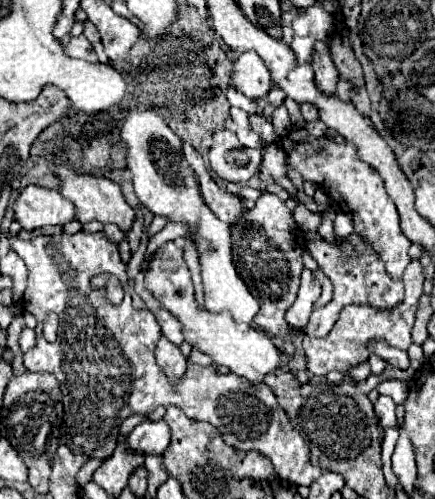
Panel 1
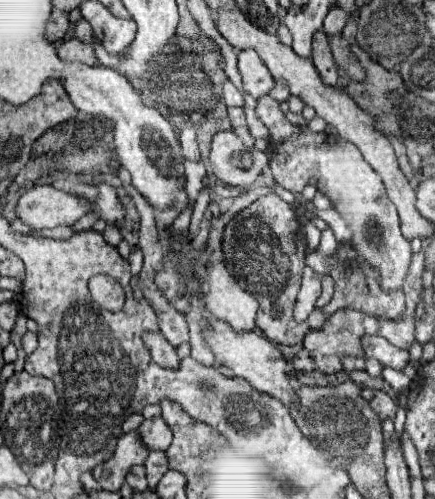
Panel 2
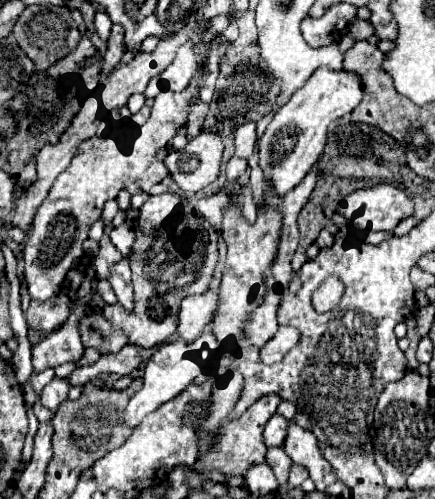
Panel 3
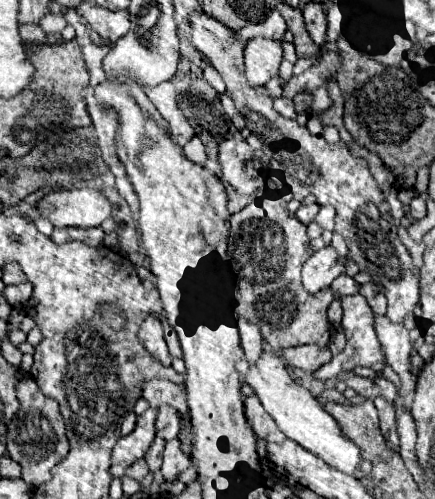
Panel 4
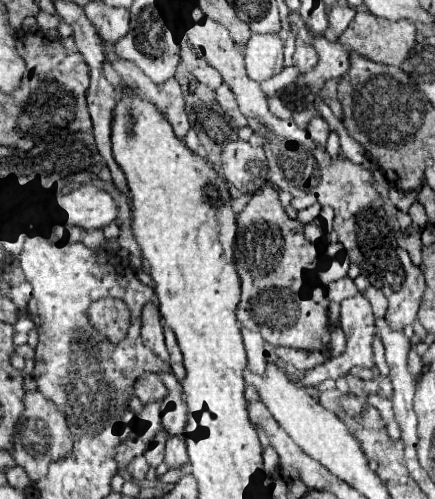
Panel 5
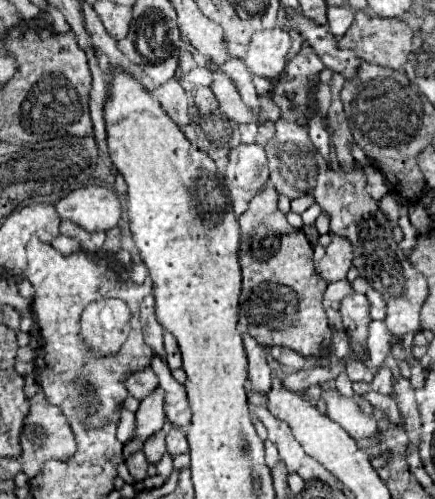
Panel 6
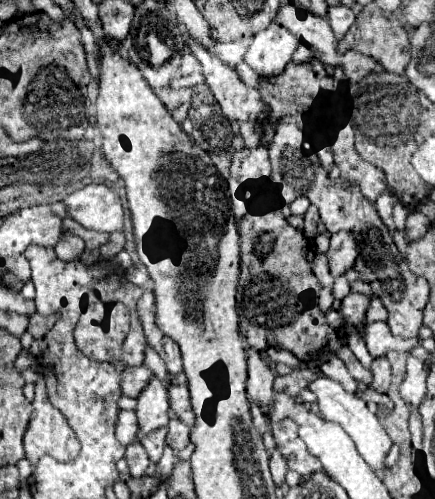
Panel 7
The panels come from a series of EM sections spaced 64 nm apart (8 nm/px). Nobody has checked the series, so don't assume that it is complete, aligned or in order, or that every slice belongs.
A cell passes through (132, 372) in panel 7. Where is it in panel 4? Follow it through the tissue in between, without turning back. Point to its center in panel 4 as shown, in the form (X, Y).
(158, 391)

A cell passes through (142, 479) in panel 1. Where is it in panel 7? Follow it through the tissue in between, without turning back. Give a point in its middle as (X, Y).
(138, 461)

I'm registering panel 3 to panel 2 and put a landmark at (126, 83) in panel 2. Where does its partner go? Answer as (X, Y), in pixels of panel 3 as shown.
(308, 83)

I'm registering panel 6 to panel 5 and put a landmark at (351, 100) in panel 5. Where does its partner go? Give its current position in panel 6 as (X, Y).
(351, 100)

